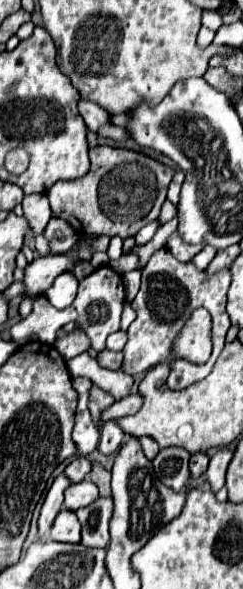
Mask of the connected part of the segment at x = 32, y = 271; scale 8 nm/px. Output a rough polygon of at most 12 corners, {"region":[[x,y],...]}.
{"region":[[71,254],[39,256],[25,268],[25,298],[73,270]]}

